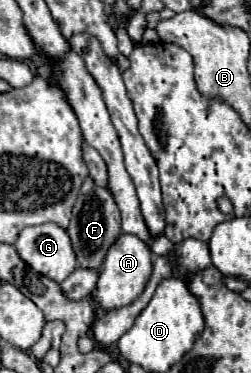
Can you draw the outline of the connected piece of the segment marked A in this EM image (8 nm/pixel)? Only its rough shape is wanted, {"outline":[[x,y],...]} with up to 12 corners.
{"outline":[[121,234],[99,268],[103,310],[131,304],[153,270],[149,246]]}

